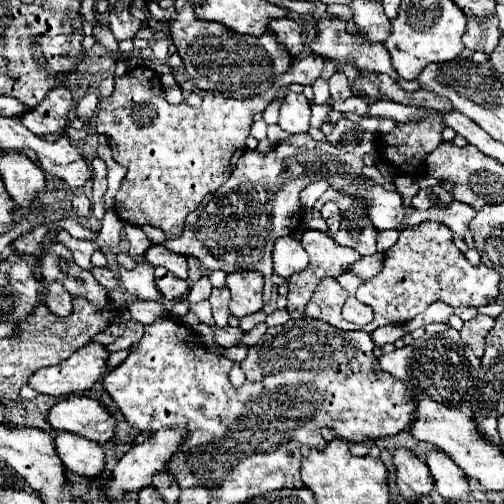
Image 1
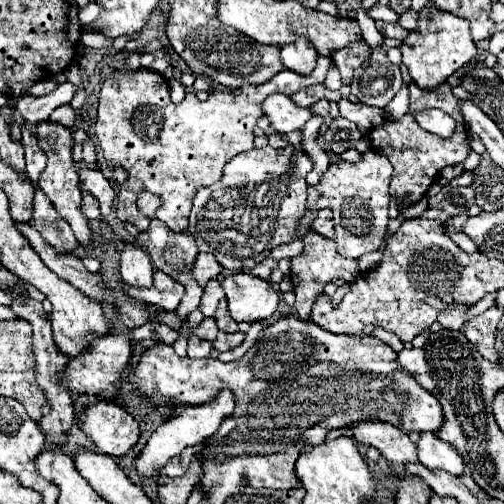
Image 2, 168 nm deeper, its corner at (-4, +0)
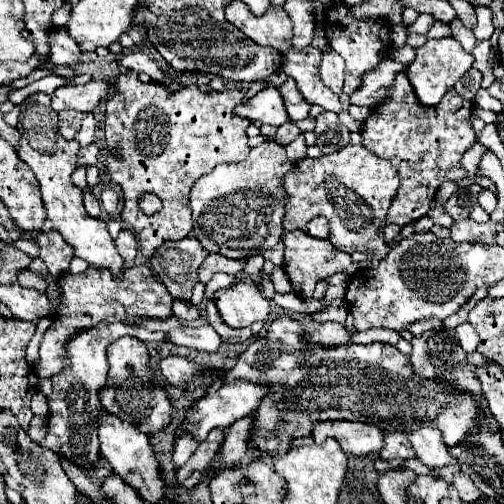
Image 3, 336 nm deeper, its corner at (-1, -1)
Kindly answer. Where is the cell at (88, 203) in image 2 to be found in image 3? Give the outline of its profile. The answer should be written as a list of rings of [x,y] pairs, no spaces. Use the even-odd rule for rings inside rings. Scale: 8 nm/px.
[[[84,191],[84,207],[86,207],[86,211],[88,211],[90,217],[100,217],[100,213],[102,213],[96,195],[90,193],[90,191]]]

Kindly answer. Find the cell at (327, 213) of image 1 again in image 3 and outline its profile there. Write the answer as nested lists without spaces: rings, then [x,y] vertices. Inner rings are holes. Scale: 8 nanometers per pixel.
[[[314,217],[312,221],[306,223],[304,231],[310,233],[312,237],[316,237],[316,239],[328,239],[328,221],[326,221],[326,217]]]

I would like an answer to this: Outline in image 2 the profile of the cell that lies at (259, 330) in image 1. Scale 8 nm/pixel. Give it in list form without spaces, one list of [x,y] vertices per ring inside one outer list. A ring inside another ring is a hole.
[[[219,332],[217,338],[213,340],[213,348],[217,352],[225,352],[225,350],[231,350],[231,348],[239,346],[243,340],[245,340],[243,332],[235,332],[235,334],[223,334],[223,332]]]

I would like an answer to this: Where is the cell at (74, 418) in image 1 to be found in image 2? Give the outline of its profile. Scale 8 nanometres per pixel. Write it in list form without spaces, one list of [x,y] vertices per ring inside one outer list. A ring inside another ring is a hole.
[[[99,400],[87,408],[87,422],[83,430],[97,444],[99,452],[109,456],[125,456],[139,440],[137,420],[121,406]]]

